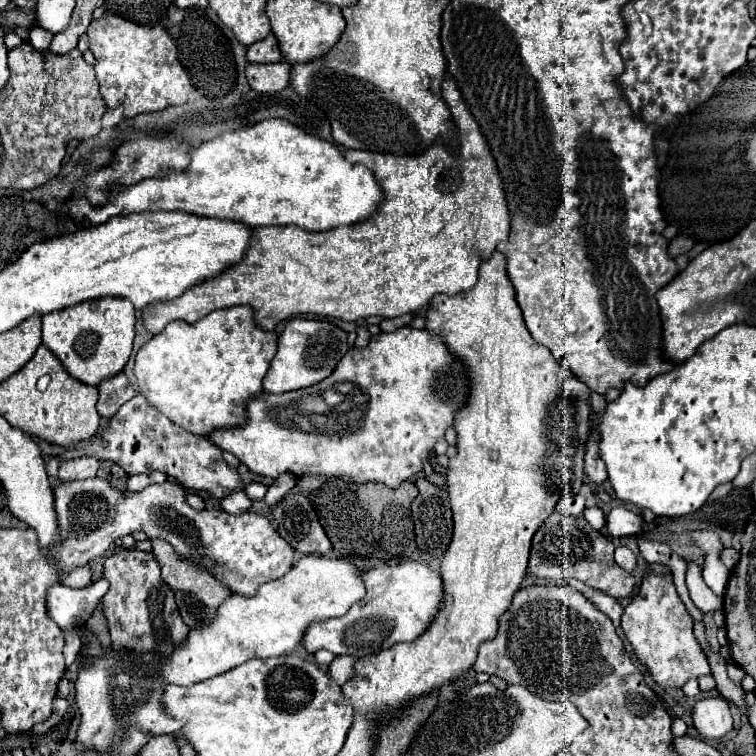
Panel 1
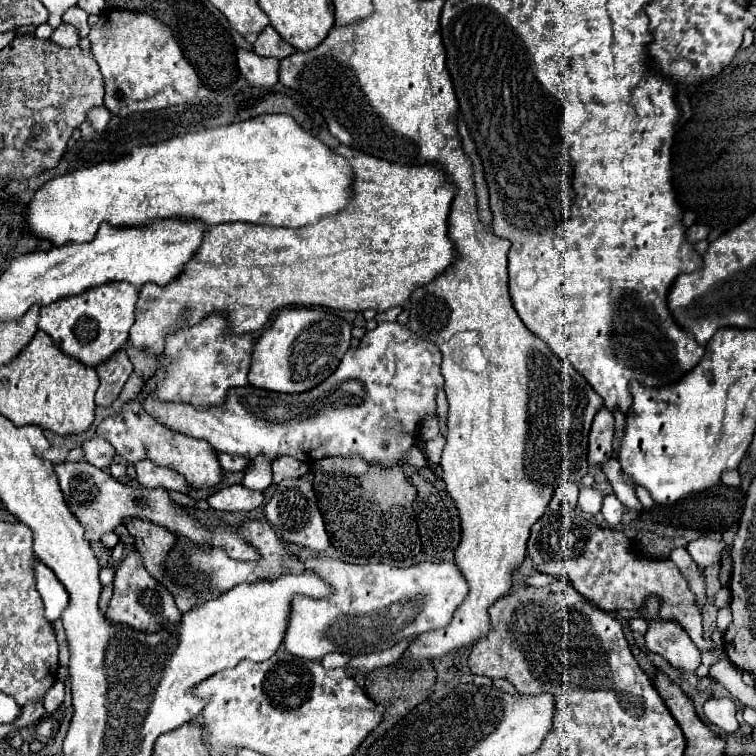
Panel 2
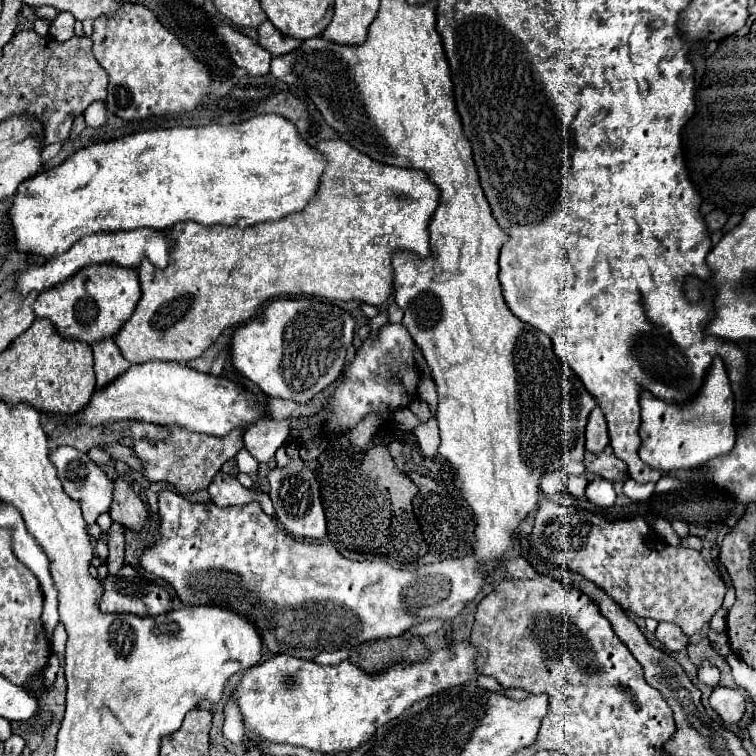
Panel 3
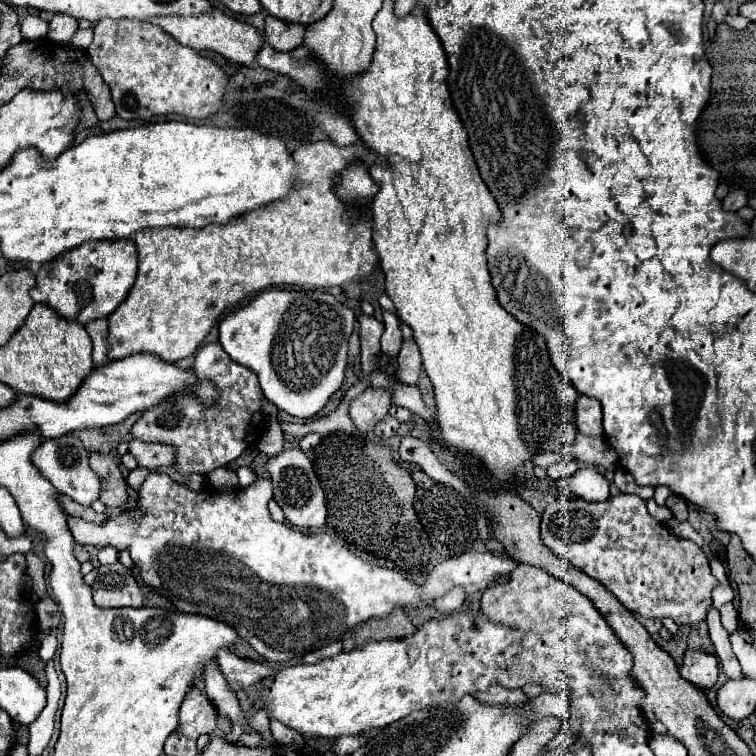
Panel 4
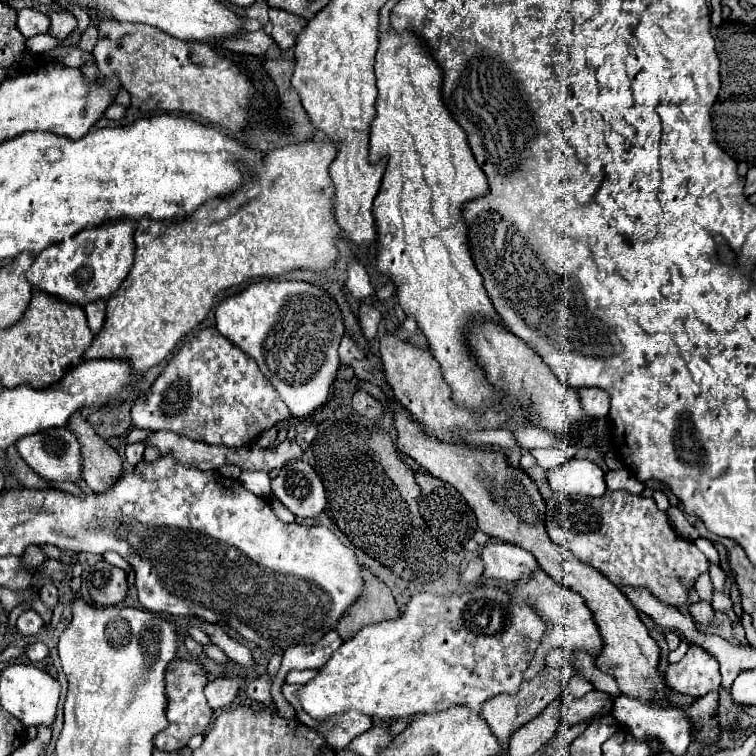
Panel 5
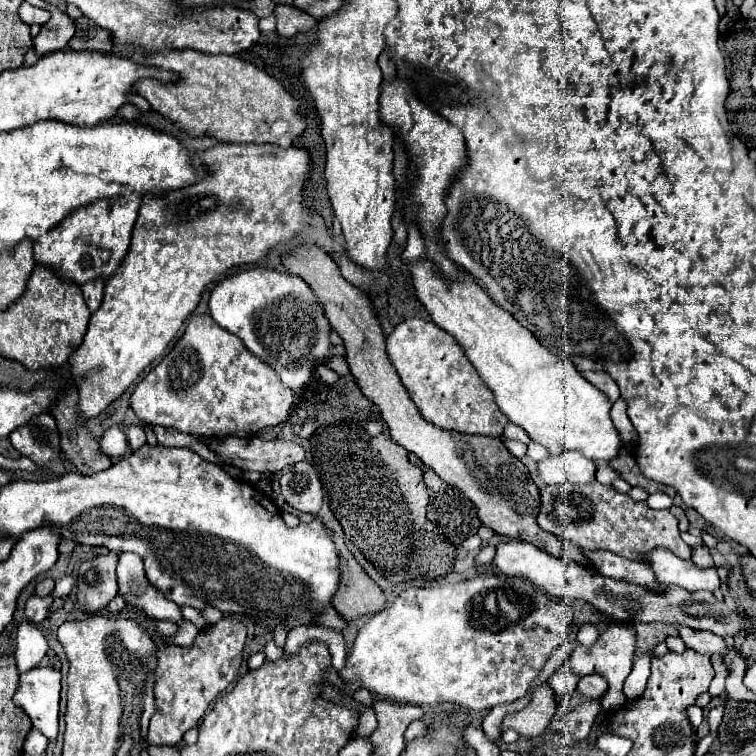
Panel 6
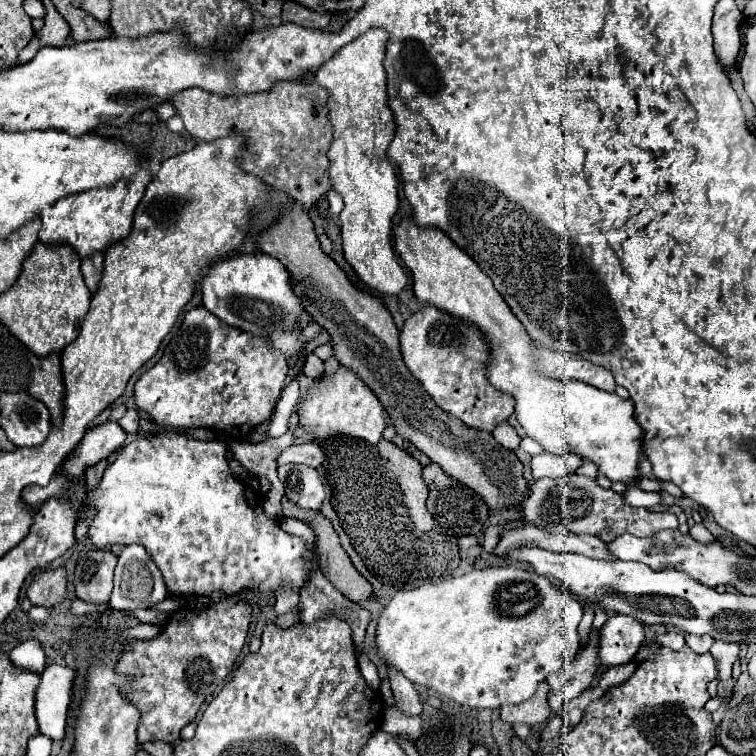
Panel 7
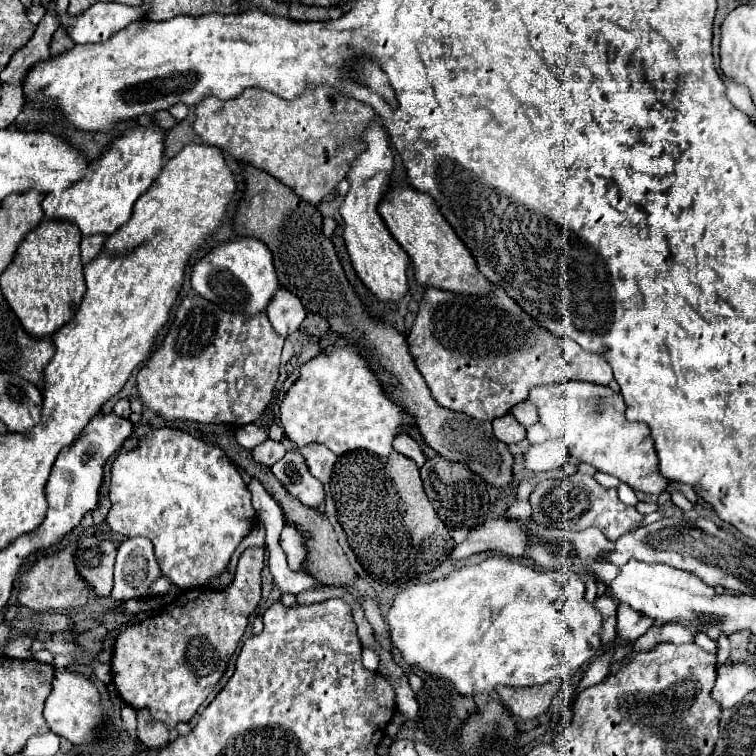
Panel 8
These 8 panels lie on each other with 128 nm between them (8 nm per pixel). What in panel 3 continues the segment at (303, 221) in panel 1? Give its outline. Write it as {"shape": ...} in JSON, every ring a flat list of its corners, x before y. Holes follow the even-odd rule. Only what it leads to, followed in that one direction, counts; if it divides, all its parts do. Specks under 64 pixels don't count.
{"shape":[[260,114,254,116,246,122,240,124,230,124,230,126,222,126,222,124,210,124,210,126,194,126,194,128,168,128,168,130,150,130,150,132,138,132,138,134,130,134,126,138,114,140,114,142,98,142,92,144,88,148,78,150,76,154,72,154,64,164,40,172,34,178,24,180,18,186,18,194,12,200,12,208,10,208,10,218,16,230,16,246,22,252,32,252,32,254,42,254,46,258,58,256,66,250,70,250,80,238,86,238,94,232,118,232,118,230,138,230,138,228,156,228,156,230,166,230,172,228,176,222,198,222,204,226,212,226,212,224,226,224,226,226,240,226,240,228,248,228,260,222,268,222,268,220,282,220,286,216,298,214,306,208,306,204,318,194,318,184,322,178,322,172,326,170,326,158,322,156,322,152,318,152,318,148,306,144,296,126,278,116,278,114]]}

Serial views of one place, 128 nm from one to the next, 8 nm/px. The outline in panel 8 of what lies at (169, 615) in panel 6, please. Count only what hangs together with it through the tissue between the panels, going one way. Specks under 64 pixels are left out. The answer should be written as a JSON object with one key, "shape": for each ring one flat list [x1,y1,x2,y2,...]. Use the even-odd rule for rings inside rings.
{"shape":[[136,536,120,544,114,566,114,588,110,598,126,602,132,598,146,598,152,584,162,576,152,542]]}

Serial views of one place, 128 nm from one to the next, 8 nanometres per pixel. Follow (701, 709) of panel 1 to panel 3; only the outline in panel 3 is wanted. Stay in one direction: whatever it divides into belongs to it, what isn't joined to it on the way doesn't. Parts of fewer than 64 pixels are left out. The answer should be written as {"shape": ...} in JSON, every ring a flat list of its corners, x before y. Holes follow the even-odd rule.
{"shape":[[716,686,708,698,712,710,724,720,724,724,732,726,736,722,740,722,742,714,744,714,744,706,746,706,746,698,744,694,730,690,730,688,722,688]]}

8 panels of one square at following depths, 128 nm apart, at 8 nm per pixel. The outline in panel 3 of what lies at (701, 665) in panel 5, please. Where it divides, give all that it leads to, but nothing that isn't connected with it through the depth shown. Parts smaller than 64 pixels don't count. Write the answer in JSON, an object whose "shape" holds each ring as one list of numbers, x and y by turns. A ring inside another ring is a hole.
{"shape":[[704,660,702,666,698,668,698,680,700,680,702,684,716,686,718,680,720,680,720,670,718,670,714,664,710,664,708,660]]}

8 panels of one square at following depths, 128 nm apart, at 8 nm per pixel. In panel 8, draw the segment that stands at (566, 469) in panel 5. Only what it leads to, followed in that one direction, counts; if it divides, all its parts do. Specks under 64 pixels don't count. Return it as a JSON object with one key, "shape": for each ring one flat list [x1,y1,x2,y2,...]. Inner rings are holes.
{"shape":[[544,442,538,446,530,446,526,452,526,468,532,472,548,472,570,462,568,450,558,442]]}

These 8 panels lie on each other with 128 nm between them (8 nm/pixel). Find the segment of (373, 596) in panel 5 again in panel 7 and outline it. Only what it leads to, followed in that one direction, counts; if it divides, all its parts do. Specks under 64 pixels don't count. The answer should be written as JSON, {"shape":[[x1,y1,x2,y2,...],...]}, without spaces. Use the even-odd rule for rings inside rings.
{"shape":[[282,498,282,514,284,514,284,516,290,516,290,518,298,518,298,520,306,522,306,524,314,530,316,542,318,542,316,546,318,546,318,554,320,554,320,570,322,570,322,574,332,582,332,586,334,586,338,592,342,592,350,602,356,602,356,604,362,604,364,600,368,600,368,598,374,596,374,590,372,590,372,586,368,584,368,580,360,576,360,572,354,568,352,560,348,558,348,554,346,554,344,548,340,546,338,534,336,534,332,522,330,522,328,518,324,518,320,512,314,512,314,510,302,510,302,508,298,508,294,502,290,502,288,498]]}

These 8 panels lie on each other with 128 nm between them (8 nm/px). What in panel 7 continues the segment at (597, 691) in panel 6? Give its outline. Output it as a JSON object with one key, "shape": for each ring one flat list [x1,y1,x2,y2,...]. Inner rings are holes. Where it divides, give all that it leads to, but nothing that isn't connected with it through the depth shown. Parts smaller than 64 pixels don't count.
{"shape":[[628,662,628,664,622,664,622,666,612,666,608,670,604,670,600,676,598,676,598,686,608,692,610,688,616,688,618,684,624,684,626,680,630,680,630,676,636,672,636,664,634,662]]}

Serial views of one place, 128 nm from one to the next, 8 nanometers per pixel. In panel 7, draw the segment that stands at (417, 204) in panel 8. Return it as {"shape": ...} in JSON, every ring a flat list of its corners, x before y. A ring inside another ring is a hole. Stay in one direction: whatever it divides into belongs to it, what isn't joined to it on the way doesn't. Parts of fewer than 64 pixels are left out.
{"shape":[[404,220,396,226,396,250,408,270,414,276,414,294,420,302,434,306,438,310,450,312,450,316,460,318,462,322,472,324,480,330,482,338,488,344,488,364,486,364,486,378,488,382,504,392,510,394,516,400,514,414,520,426,526,430,530,438,540,442,544,452,550,454,580,454,582,458,594,462,600,470,600,474,608,476,614,482,626,482,632,484,638,478,636,464,640,458,640,442,642,442,642,428,634,420,634,404,632,400,622,400,618,394,610,394,604,390,598,390,586,382,580,380,558,380,544,376,536,370,536,348,530,340,528,332,524,330,522,322,512,314,500,292,494,288,492,280,480,270,480,266,462,252,452,240,448,240,446,234,438,230,422,230,412,220]]}

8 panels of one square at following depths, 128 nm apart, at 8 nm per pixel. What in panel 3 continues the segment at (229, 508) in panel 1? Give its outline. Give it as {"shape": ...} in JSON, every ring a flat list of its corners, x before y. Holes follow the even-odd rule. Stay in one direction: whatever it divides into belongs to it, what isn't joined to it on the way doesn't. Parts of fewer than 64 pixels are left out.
{"shape":[[218,474,212,484,208,486,208,492,210,492,210,498,216,506,244,506,244,504,250,504,250,502,258,502,260,508,268,514,268,516,274,516,274,508,272,508,272,502,270,498,260,492,260,490,250,490,250,488,244,488,236,478,232,476,222,476]]}

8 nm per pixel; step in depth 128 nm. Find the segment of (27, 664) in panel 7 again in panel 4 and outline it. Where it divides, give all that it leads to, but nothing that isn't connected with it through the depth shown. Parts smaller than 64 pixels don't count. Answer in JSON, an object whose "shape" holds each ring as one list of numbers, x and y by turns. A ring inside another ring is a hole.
{"shape":[[46,630,42,642,40,642,40,648,38,648,38,654,42,660,50,660,54,654,56,654,56,648,58,648,58,630]]}

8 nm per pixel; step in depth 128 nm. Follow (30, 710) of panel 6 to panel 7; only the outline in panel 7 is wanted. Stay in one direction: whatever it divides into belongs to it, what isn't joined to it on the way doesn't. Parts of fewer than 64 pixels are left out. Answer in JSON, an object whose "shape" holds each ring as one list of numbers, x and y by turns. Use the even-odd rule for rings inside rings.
{"shape":[[48,664,40,676,36,688,36,720,40,732,52,740,64,738,66,728,66,710,72,694,74,670,68,666]]}

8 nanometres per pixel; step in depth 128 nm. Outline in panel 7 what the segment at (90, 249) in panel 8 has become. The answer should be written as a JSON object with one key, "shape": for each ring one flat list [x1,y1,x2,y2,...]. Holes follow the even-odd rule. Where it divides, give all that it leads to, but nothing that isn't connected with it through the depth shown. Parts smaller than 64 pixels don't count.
{"shape":[[100,252,82,260,82,274,84,274,84,282,90,290,90,294,94,294,98,290,100,276,102,276,102,264,104,264,104,256]]}

